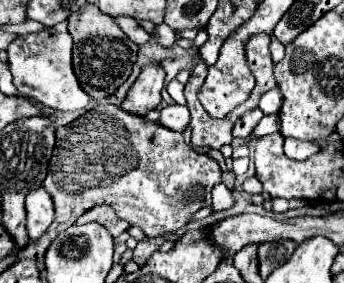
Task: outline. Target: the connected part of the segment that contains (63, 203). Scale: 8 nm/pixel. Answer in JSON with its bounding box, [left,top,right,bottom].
[17,105,221,265]

